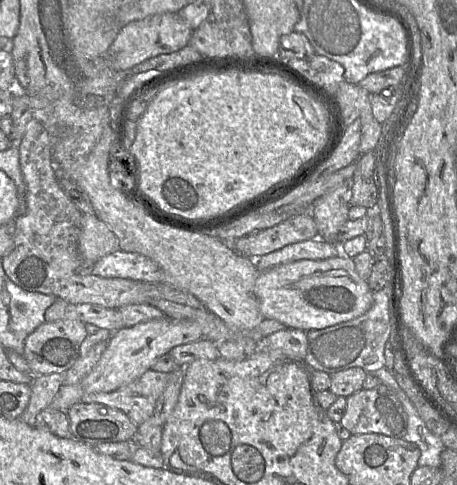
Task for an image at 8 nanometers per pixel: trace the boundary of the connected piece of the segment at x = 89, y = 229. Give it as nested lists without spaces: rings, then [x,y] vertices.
[[[95,214],[82,215],[78,251],[83,262],[95,264],[105,255],[119,249],[116,235],[105,222]]]

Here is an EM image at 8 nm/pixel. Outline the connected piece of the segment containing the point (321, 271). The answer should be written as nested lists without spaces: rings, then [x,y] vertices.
[[[342,253],[329,259],[299,260],[260,271],[255,283],[255,294],[264,319],[276,320],[286,328],[305,332],[350,321],[366,313],[373,303],[373,292],[367,281],[357,274],[353,258]]]

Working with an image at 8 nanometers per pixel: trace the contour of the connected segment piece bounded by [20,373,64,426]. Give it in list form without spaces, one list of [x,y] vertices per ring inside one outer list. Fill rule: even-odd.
[[[64,373],[34,376],[31,383],[30,401],[20,419],[34,426],[37,414],[53,403],[63,381]]]

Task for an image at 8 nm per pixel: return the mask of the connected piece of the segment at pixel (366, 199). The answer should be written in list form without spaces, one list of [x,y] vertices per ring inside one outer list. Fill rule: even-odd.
[[[375,151],[360,155],[351,180],[349,206],[362,206],[370,211],[376,209],[378,189],[373,173],[376,163]]]

